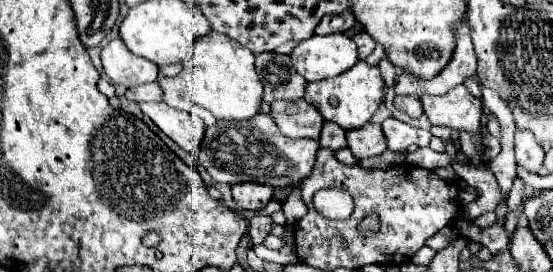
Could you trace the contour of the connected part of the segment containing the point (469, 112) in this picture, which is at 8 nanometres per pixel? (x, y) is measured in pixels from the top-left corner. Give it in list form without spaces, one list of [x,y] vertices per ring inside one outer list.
[[[463,85],[455,87],[453,91],[441,95],[441,97],[431,97],[423,95],[421,97],[425,115],[429,121],[437,127],[451,127],[455,131],[465,131],[469,135],[479,135],[483,129],[483,105],[477,97],[473,97]]]

